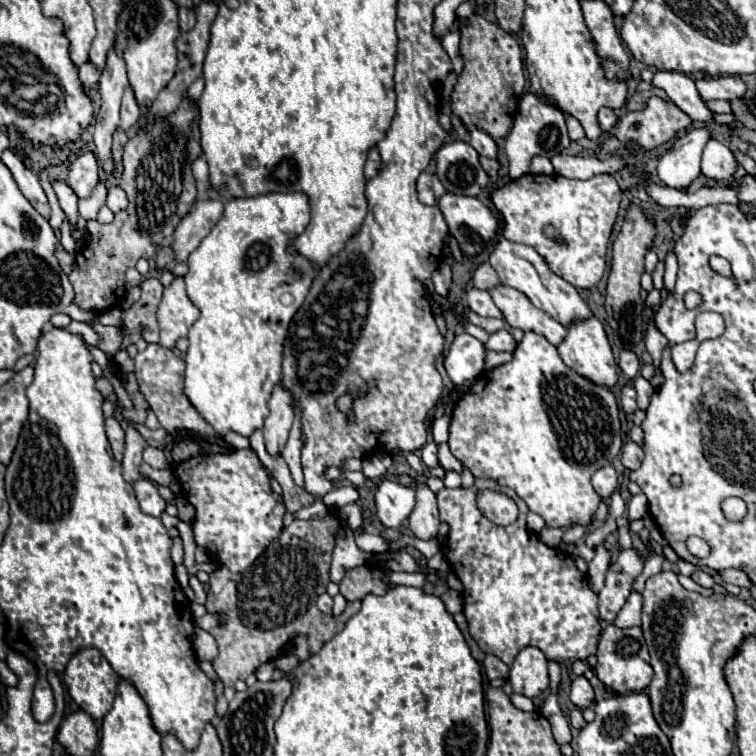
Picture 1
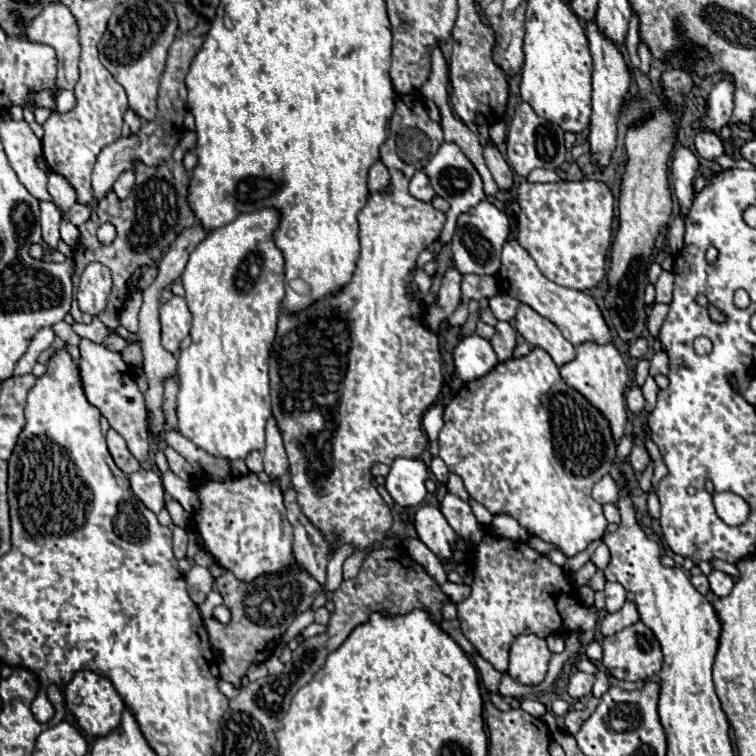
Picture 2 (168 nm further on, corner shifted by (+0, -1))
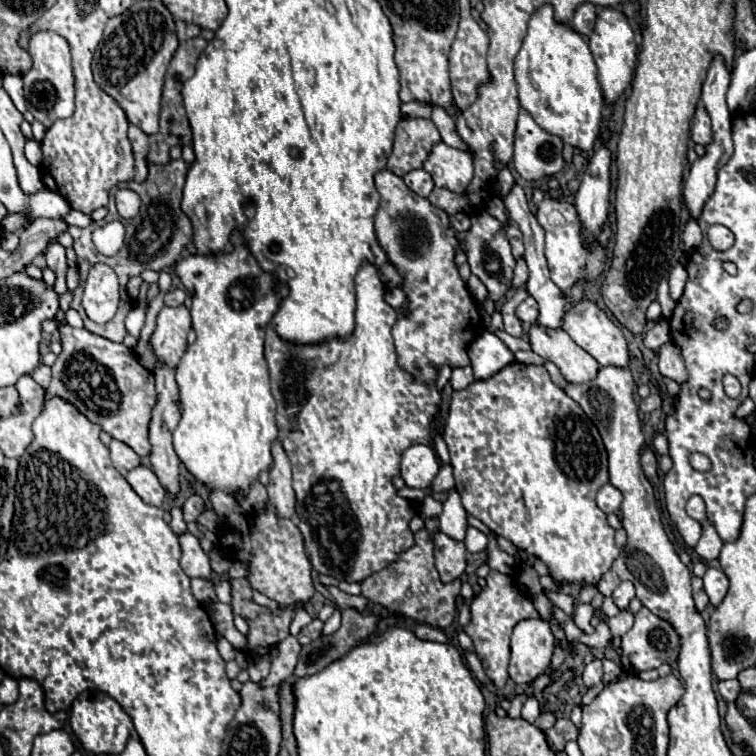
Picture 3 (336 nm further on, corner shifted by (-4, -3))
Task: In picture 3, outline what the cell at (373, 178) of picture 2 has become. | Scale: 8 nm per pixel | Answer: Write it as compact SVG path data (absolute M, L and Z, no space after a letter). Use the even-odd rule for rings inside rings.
M381 170L375 174L375 186L381 196L381 204L375 216L375 232L381 248L385 250L389 262L397 268L397 272L403 276L401 290L407 296L407 306L405 308L395 308L399 318L391 330L393 342L395 342L395 352L399 358L399 366L407 370L413 378L419 378L419 382L435 382L439 370L447 364L451 368L463 368L469 366L469 346L471 342L485 332L483 316L479 312L479 306L475 298L469 294L467 284L461 280L455 264L455 254L459 248L457 240L457 230L451 226L449 214L437 206L433 206L427 198L417 196L403 178L395 176L389 170Z

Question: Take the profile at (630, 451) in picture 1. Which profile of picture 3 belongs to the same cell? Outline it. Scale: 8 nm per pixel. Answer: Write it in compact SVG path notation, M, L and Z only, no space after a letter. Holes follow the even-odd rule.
M649 448L643 450L641 454L641 466L643 466L643 472L647 474L647 478L655 478L657 476L657 454L651 452Z

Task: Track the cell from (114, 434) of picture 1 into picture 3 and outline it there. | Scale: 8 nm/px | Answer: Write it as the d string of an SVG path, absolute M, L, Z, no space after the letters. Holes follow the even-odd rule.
M111 440L109 450L111 450L113 466L115 466L123 476L125 476L131 468L135 468L135 466L141 464L141 462L139 462L139 456L137 456L127 444L123 444L123 442L119 442L119 440Z

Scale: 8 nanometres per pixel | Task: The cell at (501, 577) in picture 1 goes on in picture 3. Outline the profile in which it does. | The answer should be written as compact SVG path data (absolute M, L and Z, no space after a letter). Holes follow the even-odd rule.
M489 572L487 586L479 592L479 596L471 602L471 622L463 628L469 638L473 640L473 648L477 658L483 664L487 678L497 686L503 688L509 680L507 666L509 666L509 636L513 626L523 618L537 618L537 610L533 608L531 600L519 590L511 574Z

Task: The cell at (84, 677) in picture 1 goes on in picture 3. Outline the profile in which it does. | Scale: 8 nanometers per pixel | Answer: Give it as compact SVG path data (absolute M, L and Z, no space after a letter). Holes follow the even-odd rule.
M87 690L77 696L71 706L69 724L81 746L91 754L121 754L133 732L133 722L125 714L125 710L113 698L99 690Z

